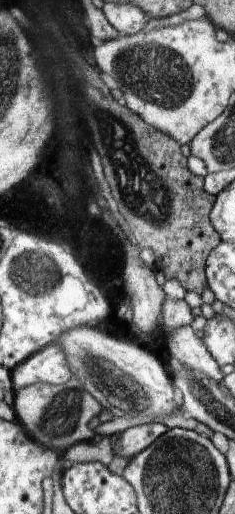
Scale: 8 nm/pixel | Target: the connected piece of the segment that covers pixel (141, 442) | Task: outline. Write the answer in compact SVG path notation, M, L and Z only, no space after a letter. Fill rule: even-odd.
M150 423L129 428L119 433L113 444L113 453L127 461L134 460L142 451L151 447L169 431L162 423Z

